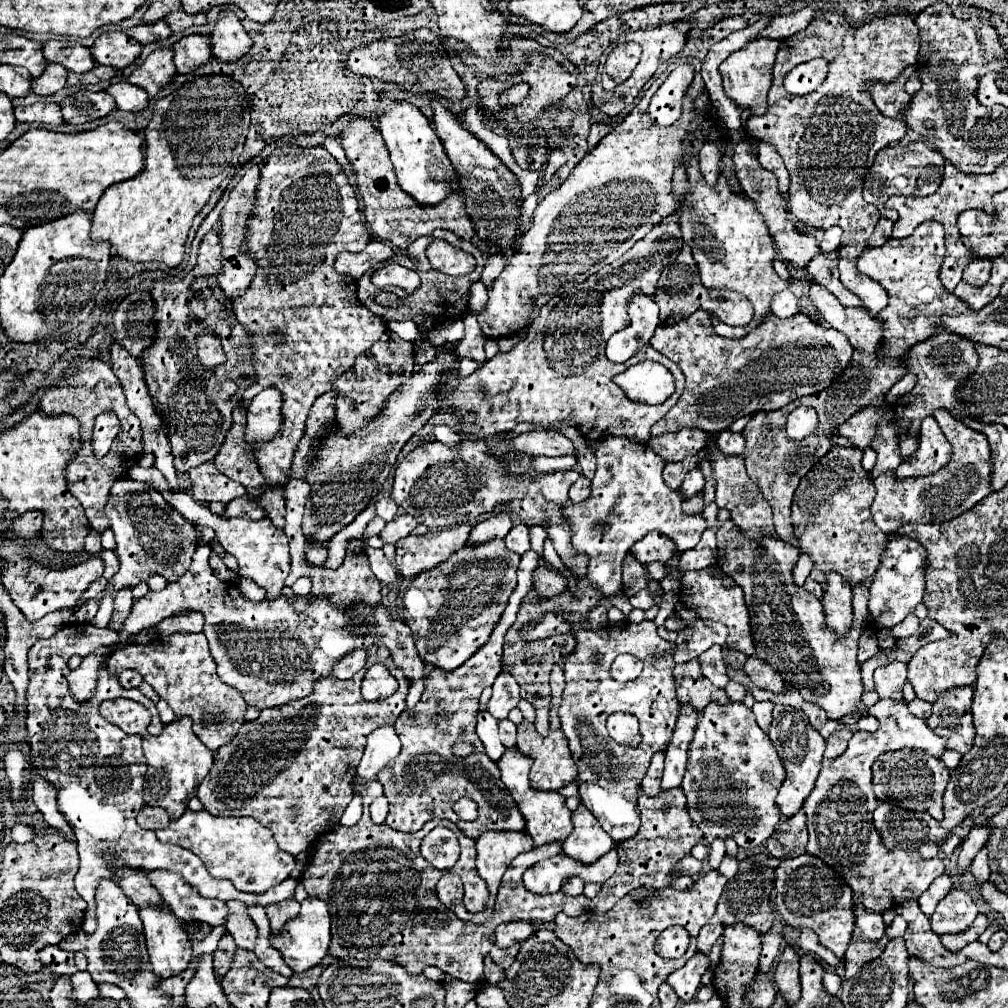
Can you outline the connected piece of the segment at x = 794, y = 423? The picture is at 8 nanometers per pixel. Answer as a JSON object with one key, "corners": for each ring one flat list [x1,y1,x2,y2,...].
{"corners":[[797,407,787,417,785,431,787,431,787,437,793,441,801,441,807,435,815,433,817,429,819,429,819,419,813,407]]}

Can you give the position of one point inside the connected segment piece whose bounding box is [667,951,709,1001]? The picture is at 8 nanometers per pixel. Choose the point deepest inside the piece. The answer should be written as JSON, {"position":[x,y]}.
{"position":[684,981]}

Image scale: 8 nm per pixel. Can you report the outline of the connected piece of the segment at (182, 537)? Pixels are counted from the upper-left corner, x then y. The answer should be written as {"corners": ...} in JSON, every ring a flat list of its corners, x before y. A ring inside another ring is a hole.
{"corners":[[119,477,119,481,115,481,111,487,105,515,115,533,115,551,121,561,121,569,109,579,109,585,99,595,99,599,109,591,133,587,155,573,163,575,167,581,177,581,187,573,199,543,195,525,187,521,179,511,175,511,157,489,151,489,147,483,133,481,129,477],[141,493,147,493,147,497,141,497]]}

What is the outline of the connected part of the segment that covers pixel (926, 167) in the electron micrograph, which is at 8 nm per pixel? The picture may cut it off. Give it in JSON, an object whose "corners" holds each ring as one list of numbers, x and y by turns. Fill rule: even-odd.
{"corners":[[925,143,913,147,885,147,877,153,873,167,869,169,863,185,863,197,879,211,885,209,885,201,891,195,931,195,943,181,945,157]]}

